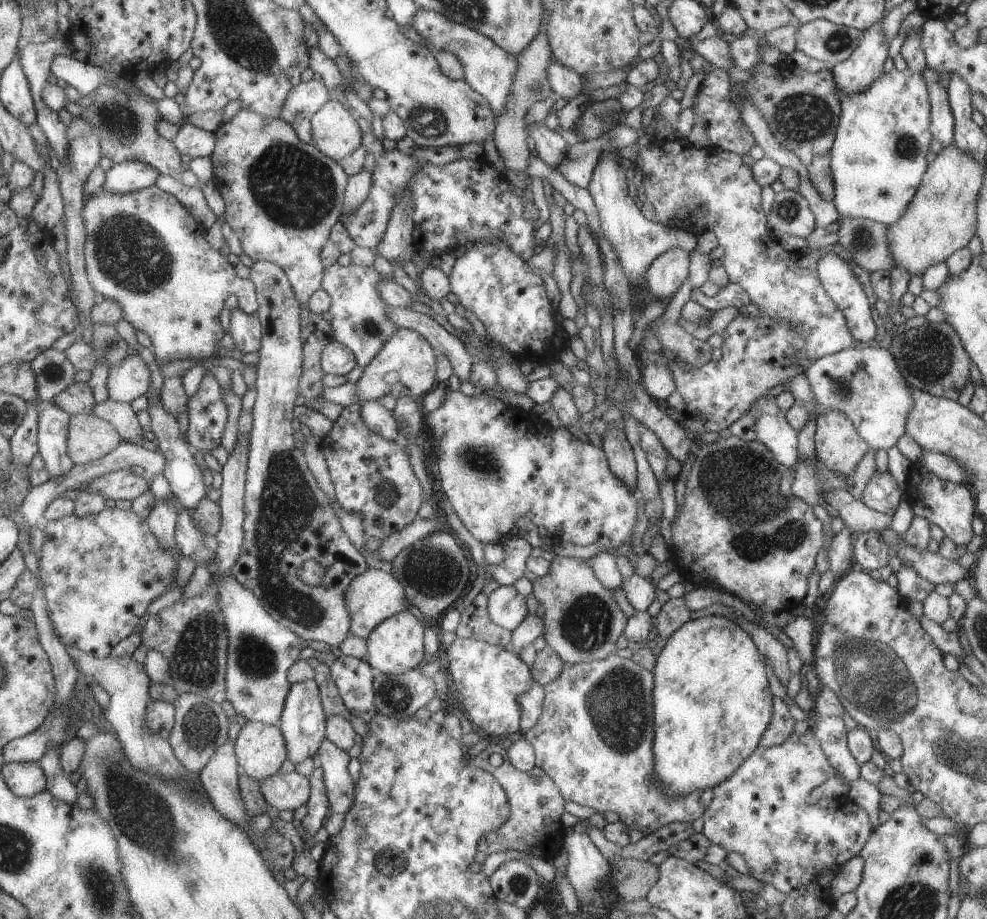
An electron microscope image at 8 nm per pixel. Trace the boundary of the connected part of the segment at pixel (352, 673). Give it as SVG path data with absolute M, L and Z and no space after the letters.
M342 654L330 669L349 714L368 723L376 713L372 689L375 675L369 661Z

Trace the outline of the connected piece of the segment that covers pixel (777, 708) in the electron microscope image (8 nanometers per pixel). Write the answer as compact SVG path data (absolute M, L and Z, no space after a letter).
M777 697L772 698L772 718L759 738L759 747L782 743L794 730L794 720L789 716L789 706Z

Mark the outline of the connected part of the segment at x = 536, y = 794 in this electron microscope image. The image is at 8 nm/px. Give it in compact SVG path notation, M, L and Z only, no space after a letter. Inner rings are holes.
M488 744L485 749L468 760L468 765L488 772L499 783L506 796L509 814L501 826L481 835L477 841L477 850L483 854L500 853L504 850L518 850L521 854L552 860L562 848L564 826L559 821L566 803L554 782L543 772L537 772L538 782L531 782L532 772L518 771L507 756L507 747L501 744ZM499 753L502 758L500 766L493 767L487 760L487 754Z

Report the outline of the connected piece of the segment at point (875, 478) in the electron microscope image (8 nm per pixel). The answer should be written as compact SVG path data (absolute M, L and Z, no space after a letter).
M875 470L865 483L860 499L870 509L892 515L902 495L902 489L889 472L880 473L879 470Z

